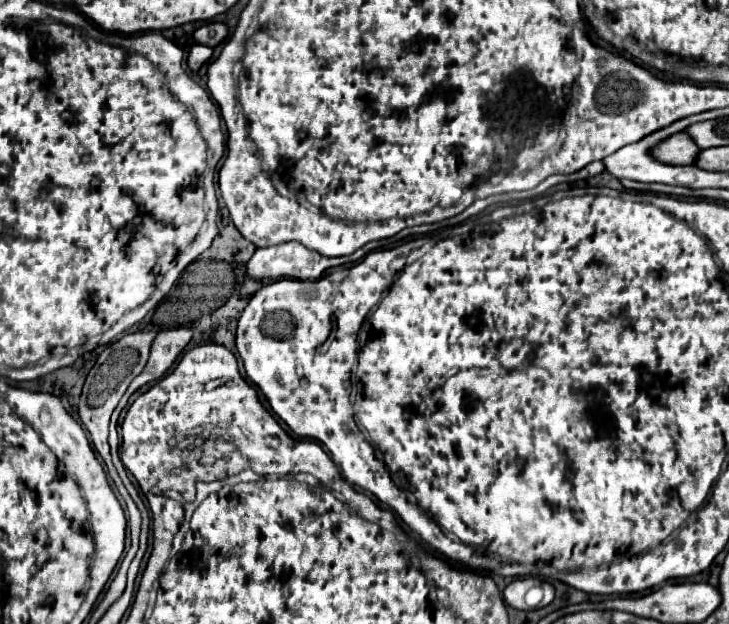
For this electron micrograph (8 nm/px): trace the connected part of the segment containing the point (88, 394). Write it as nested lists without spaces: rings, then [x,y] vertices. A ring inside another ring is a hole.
[[[137,331],[137,333],[131,333],[131,335],[125,335],[121,339],[117,339],[113,345],[109,345],[95,361],[93,369],[89,371],[87,379],[85,379],[85,385],[83,385],[83,393],[81,393],[81,401],[79,401],[79,417],[83,421],[83,425],[87,427],[87,431],[91,433],[91,439],[93,439],[93,445],[95,449],[99,451],[99,455],[103,457],[107,468],[107,474],[113,480],[113,483],[119,493],[115,493],[117,501],[121,503],[121,509],[123,509],[123,515],[125,515],[125,539],[127,534],[127,527],[129,528],[131,535],[131,546],[125,550],[125,557],[122,563],[127,565],[127,573],[129,566],[134,559],[139,548],[139,537],[141,532],[142,518],[137,505],[133,503],[133,499],[127,495],[127,489],[123,485],[117,471],[112,463],[110,446],[107,445],[107,427],[109,427],[109,417],[113,413],[113,409],[117,407],[119,399],[123,397],[123,393],[127,391],[129,383],[137,377],[137,373],[143,369],[143,365],[147,363],[147,357],[149,357],[149,347],[151,347],[151,341],[155,337],[155,331]],[[123,502],[127,505],[127,514]]]

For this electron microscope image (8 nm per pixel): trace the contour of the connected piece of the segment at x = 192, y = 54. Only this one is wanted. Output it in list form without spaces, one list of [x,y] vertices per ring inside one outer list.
[[[193,45],[191,51],[189,51],[189,57],[187,57],[187,65],[191,71],[199,71],[201,65],[205,65],[213,55],[213,49],[211,47],[205,47],[205,45]]]

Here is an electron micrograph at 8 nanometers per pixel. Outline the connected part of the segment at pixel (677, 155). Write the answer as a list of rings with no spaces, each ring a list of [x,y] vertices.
[[[677,133],[655,145],[651,153],[667,165],[691,165],[695,161],[695,153],[699,153],[699,147],[687,137],[687,133]]]

